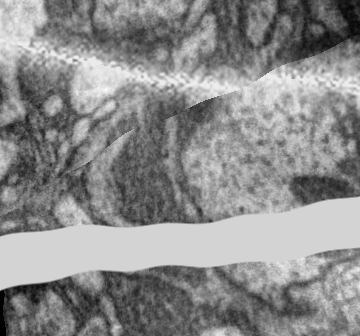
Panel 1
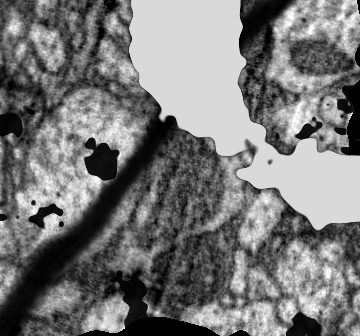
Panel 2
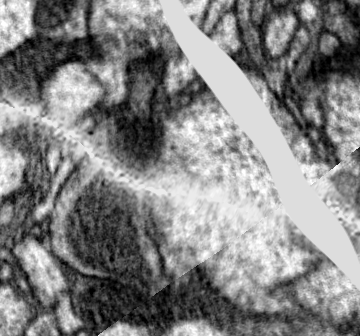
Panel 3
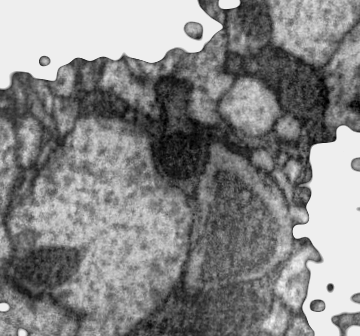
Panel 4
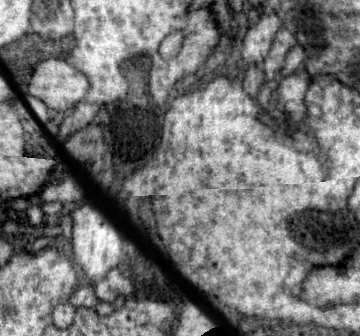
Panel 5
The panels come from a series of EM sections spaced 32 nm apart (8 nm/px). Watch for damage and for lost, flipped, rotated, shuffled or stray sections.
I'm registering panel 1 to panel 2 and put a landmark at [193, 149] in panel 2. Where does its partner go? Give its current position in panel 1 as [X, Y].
[134, 153]

